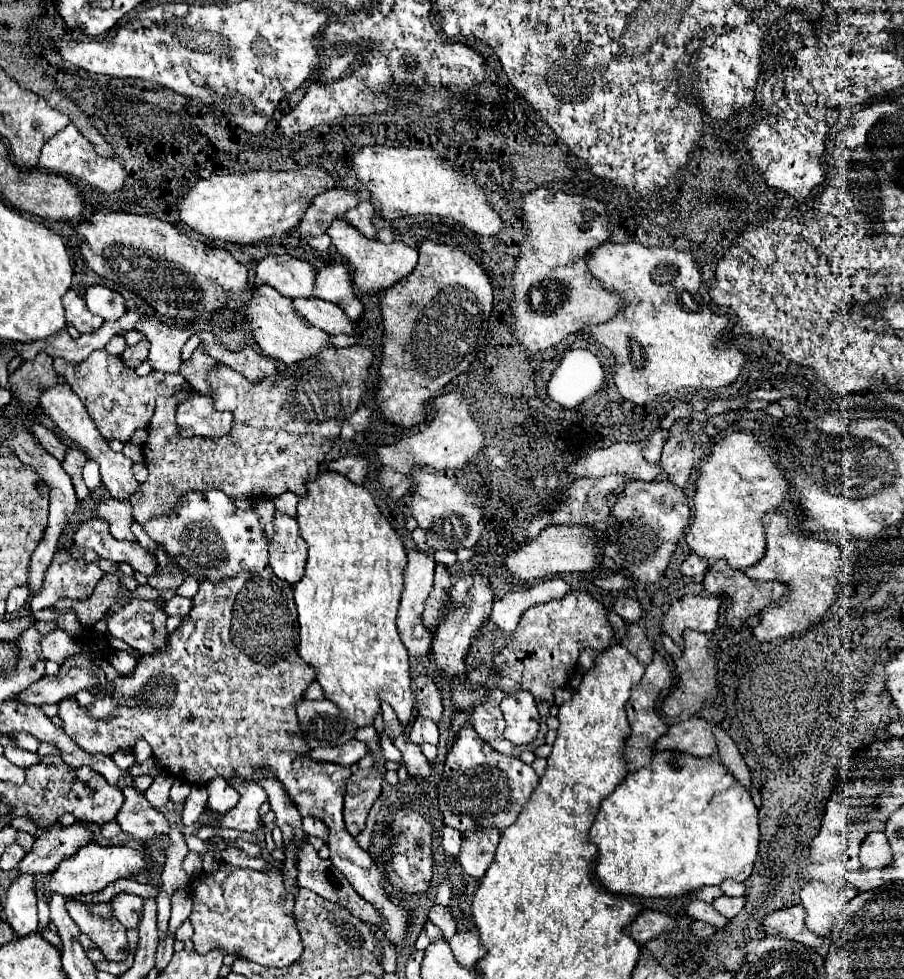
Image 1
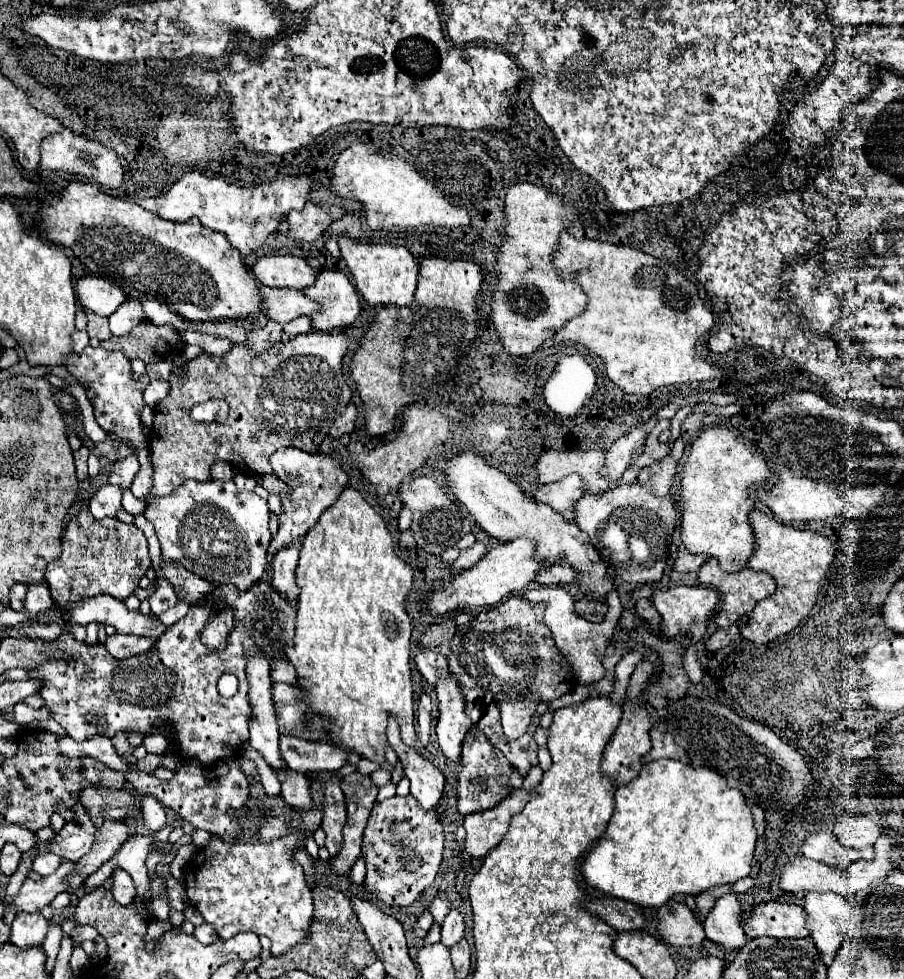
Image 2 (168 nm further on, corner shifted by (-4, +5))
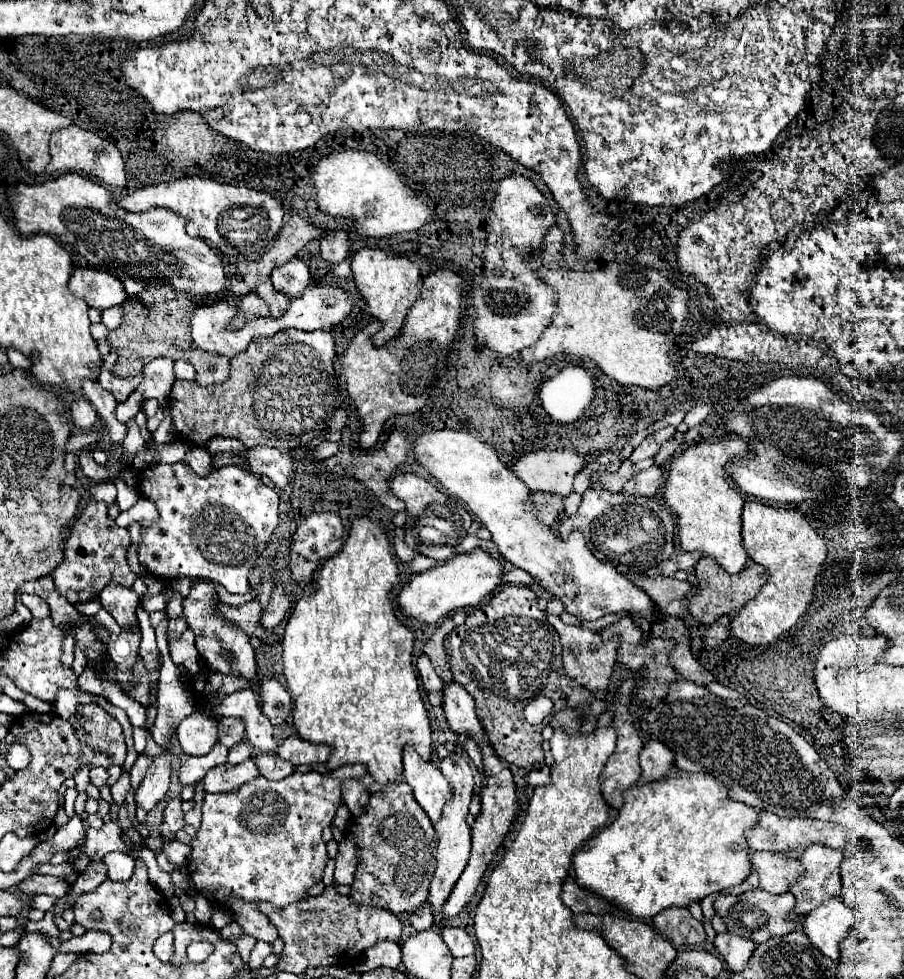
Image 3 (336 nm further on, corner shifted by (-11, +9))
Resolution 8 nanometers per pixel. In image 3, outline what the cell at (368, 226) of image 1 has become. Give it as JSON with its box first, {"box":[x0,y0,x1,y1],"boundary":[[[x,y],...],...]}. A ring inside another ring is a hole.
{"box":[321,229,351,263],"boundary":[[[335,229],[327,231],[327,235],[321,239],[321,257],[329,263],[339,263],[347,257],[351,251],[351,239],[347,229]]]}

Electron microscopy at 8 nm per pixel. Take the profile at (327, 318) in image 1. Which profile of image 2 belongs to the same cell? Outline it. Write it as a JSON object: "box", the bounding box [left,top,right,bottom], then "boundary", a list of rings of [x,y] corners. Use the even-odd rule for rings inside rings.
{"box":[260,287,320,323],"boundary":[[[260,287],[260,297],[264,297],[264,313],[268,313],[268,319],[278,323],[288,323],[300,315],[312,315],[320,311],[320,305],[316,301],[310,301],[302,291],[296,289],[272,289],[272,287]]]}

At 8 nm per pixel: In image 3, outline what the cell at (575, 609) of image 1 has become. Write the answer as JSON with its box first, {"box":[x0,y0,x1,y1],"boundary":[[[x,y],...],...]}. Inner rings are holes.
{"box":[447,587,591,771],"boundary":[[[503,587],[495,597],[475,609],[463,625],[449,633],[447,653],[453,679],[475,699],[477,717],[495,753],[509,765],[527,771],[543,767],[541,729],[549,722],[547,719],[539,725],[527,723],[523,717],[525,705],[539,695],[549,697],[557,709],[591,699],[587,689],[581,689],[581,685],[565,675],[559,657],[559,635],[545,619],[545,613],[537,605],[537,595],[529,587]]]}

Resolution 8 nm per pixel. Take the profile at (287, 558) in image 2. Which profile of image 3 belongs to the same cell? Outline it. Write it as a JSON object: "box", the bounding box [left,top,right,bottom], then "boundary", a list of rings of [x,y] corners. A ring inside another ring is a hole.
{"box":[261,583,291,629],"boundary":[[[277,583],[275,593],[273,593],[273,597],[271,597],[271,609],[267,609],[267,613],[263,613],[261,625],[263,625],[265,629],[277,627],[283,619],[287,619],[289,607],[291,607],[291,595],[285,591],[285,587],[283,587],[281,583]]]}

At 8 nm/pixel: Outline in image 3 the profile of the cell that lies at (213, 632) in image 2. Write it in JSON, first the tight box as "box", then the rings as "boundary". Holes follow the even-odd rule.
{"box":[183,579,255,677],"boundary":[[[193,579],[189,595],[183,601],[183,613],[187,617],[189,629],[195,633],[197,649],[205,665],[211,665],[211,669],[219,669],[219,673],[235,673],[243,677],[255,677],[255,655],[253,647],[249,643],[249,635],[233,621],[227,621],[217,605],[221,603],[215,583],[207,579]]]}

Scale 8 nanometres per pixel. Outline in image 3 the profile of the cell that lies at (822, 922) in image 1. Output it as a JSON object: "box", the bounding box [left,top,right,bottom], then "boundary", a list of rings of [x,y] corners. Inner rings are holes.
{"box":[803,897,855,959],"boundary":[[[831,897],[803,917],[803,933],[829,959],[839,959],[841,941],[855,923],[855,911],[841,897]]]}

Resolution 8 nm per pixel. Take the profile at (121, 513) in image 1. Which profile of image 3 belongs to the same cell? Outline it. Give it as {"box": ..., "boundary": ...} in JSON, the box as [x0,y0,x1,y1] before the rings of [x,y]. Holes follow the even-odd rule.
{"box":[91,481,117,505],"boundary":[[[111,481],[99,483],[99,485],[91,487],[91,495],[93,495],[97,501],[103,501],[103,503],[107,503],[107,505],[113,505],[113,503],[115,503],[115,493],[117,493],[117,489],[115,489],[115,485],[113,485]]]}

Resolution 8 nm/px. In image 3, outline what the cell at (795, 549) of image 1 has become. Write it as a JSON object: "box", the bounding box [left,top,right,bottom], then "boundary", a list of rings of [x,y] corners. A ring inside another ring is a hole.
{"box":[731,501,829,645],"boundary":[[[761,501],[745,503],[743,509],[743,547],[749,557],[769,571],[769,581],[761,587],[759,595],[733,615],[731,633],[751,645],[767,645],[785,631],[789,631],[813,601],[815,577],[825,563],[829,547],[825,537],[809,525],[809,521],[785,507],[763,505]]]}

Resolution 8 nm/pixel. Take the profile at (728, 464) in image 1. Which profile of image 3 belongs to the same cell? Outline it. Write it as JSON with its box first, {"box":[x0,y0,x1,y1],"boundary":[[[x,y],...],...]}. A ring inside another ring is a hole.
{"box":[665,439,747,573],"boundary":[[[741,439],[705,441],[689,446],[671,461],[665,485],[665,501],[679,517],[679,539],[685,551],[703,551],[727,573],[739,573],[747,565],[741,537],[741,513],[745,499],[729,475],[729,465],[747,453]]]}

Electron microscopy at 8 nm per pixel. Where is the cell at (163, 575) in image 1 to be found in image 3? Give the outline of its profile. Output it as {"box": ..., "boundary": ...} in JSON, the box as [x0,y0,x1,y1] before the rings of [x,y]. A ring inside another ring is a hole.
{"box":[99,583,139,631],"boundary":[[[111,583],[101,591],[99,601],[101,601],[103,609],[107,609],[113,615],[113,619],[119,623],[121,629],[139,631],[139,625],[137,625],[137,619],[135,619],[139,595],[133,589],[119,587],[119,585]]]}

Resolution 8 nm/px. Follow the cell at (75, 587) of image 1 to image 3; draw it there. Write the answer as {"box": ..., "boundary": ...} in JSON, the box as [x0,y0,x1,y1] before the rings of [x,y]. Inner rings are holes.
{"box":[53,501,137,605],"boundary":[[[91,501],[71,525],[71,533],[65,539],[65,557],[53,571],[57,593],[63,595],[71,605],[79,605],[99,597],[103,587],[111,581],[123,587],[131,587],[137,581],[137,575],[127,563],[129,547],[129,531],[117,527],[115,521],[109,519],[107,505],[101,501]]]}

